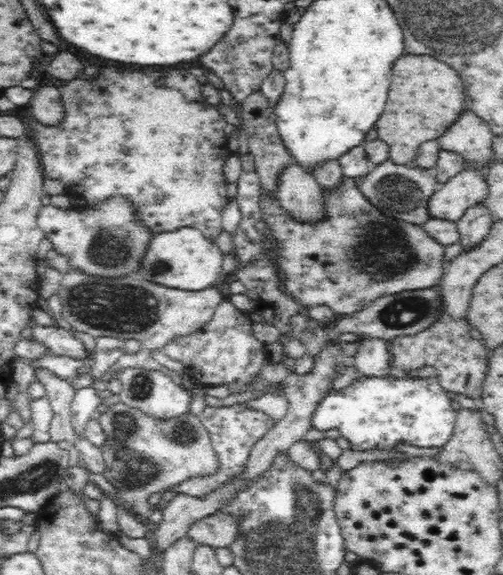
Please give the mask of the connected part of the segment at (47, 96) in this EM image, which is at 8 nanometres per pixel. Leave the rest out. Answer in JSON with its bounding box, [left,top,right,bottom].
[30,85,64,125]

